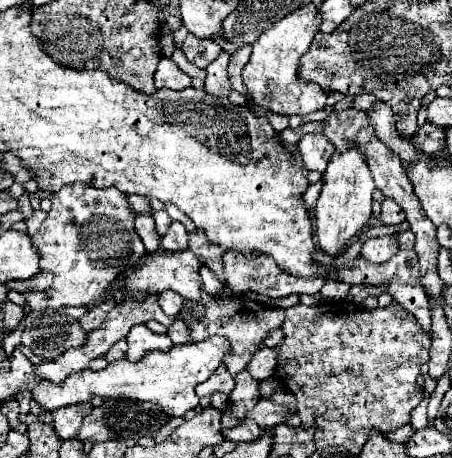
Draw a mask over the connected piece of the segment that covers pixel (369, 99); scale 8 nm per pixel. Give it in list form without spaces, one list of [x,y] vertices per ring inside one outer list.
[[[363,94],[353,97],[353,107],[359,110],[368,111],[377,102],[372,94]]]

